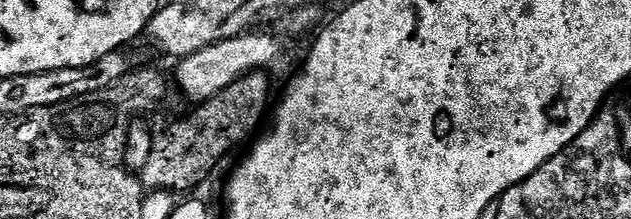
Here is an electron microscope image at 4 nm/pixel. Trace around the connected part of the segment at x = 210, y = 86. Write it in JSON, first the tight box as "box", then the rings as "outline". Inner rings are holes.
{"box":[178,31,278,103],"outline":[[[251,31],[242,33],[232,39],[224,39],[220,43],[212,43],[204,47],[204,51],[196,51],[192,55],[181,58],[178,65],[178,85],[190,103],[201,103],[212,99],[220,91],[224,91],[236,79],[249,73],[265,70],[278,57],[277,36],[269,37],[266,33]]]}

